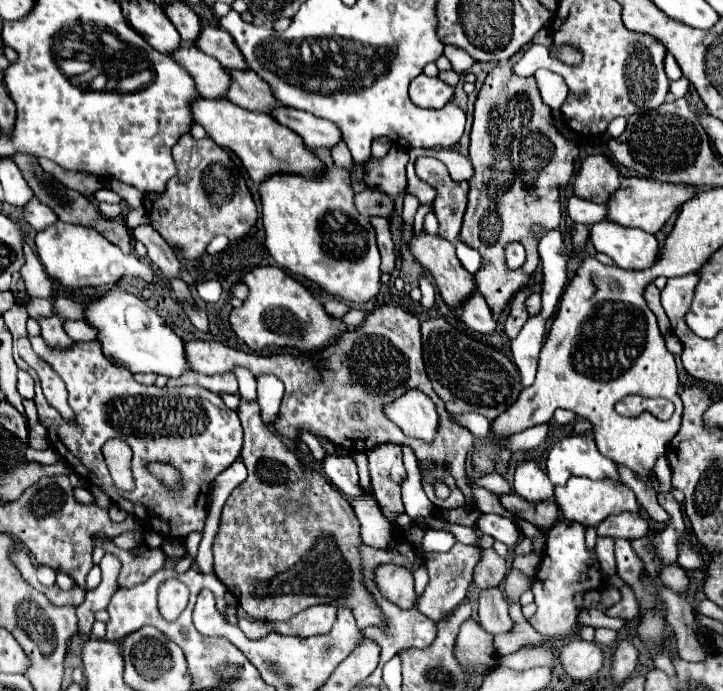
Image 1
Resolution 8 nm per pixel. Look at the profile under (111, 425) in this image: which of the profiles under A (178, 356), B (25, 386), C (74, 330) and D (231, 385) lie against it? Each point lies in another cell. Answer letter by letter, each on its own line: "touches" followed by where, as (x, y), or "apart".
A: touches (110, 359)
B: touches (33, 380)
C: touches (85, 341)
D: touches (197, 385)

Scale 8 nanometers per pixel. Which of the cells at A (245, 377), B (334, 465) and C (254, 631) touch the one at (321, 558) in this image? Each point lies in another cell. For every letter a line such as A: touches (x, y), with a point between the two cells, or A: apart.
A: touches (248, 401)
B: touches (335, 486)
C: touches (251, 617)

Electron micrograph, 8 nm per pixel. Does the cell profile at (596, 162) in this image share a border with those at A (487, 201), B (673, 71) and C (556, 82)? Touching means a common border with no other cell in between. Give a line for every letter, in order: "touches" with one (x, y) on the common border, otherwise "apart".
A: touches (576, 169)
B: apart
C: apart

